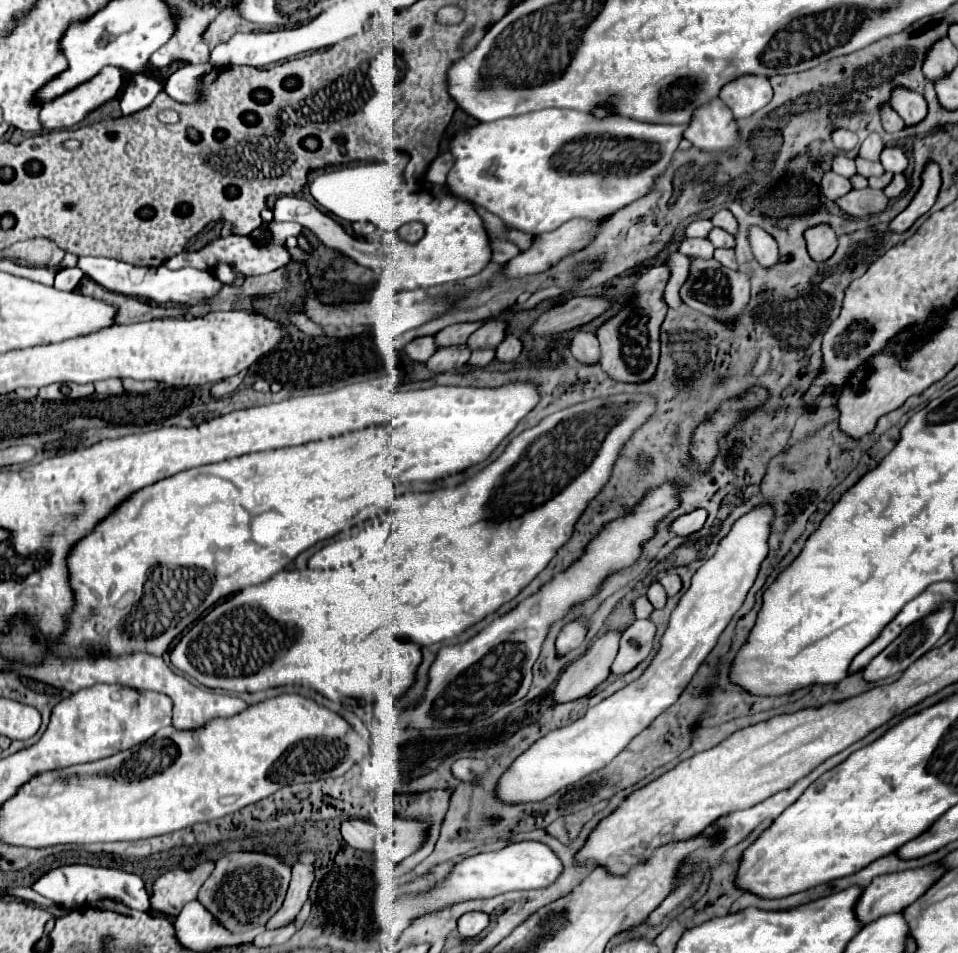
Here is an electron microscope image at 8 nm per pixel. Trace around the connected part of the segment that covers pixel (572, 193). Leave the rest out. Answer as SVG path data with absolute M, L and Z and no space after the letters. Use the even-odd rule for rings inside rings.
M546 108L540 112L532 112L532 114L524 114L524 116L516 116L516 118L500 118L488 124L478 124L474 128L462 130L450 144L450 152L456 158L454 168L448 172L448 188L456 194L460 194L462 198L470 200L476 206L486 208L488 212L500 216L508 226L528 232L532 236L542 234L542 232L552 232L556 230L560 224L564 224L566 220L574 218L574 216L582 216L582 218L610 218L612 214L616 214L620 208L626 208L630 202L634 202L636 198L644 196L654 180L666 170L674 150L678 148L678 142L682 140L682 132L686 126L668 126L668 124L648 124L648 122L638 122L632 118L624 118L624 116L610 116L610 118L602 118L596 120L586 112L578 112L578 110L562 110L562 108Z

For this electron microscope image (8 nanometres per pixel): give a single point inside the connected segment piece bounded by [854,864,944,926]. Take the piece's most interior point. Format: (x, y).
(887, 894)

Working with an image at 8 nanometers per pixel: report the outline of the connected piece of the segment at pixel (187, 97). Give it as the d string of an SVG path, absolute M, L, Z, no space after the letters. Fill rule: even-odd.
M182 66L174 74L170 74L164 82L164 92L178 102L194 102L200 92L200 78L210 72L212 66Z

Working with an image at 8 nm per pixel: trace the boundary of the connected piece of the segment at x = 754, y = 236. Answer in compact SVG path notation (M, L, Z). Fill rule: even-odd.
M750 226L748 228L748 242L750 242L754 258L762 266L772 266L772 264L778 262L780 256L778 256L776 240L766 230L762 230L760 226Z

